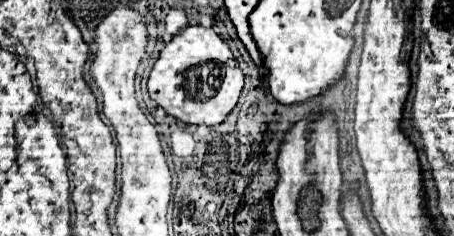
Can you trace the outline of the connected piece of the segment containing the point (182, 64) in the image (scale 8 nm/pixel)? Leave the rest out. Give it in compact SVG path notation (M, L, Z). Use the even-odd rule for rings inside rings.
M187 25L163 47L149 75L147 87L151 99L175 119L215 127L237 105L243 89L243 71L239 69L229 45L213 29Z

